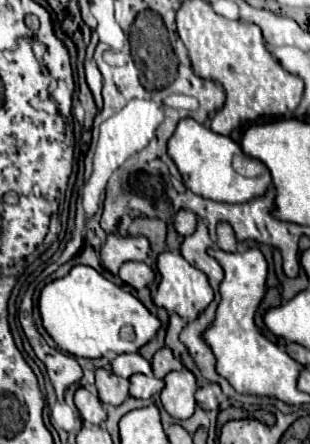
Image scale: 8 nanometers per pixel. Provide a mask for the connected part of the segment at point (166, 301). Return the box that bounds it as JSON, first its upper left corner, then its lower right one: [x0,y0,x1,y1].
[153,251,213,321]

